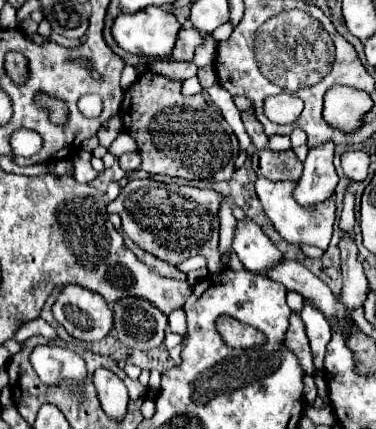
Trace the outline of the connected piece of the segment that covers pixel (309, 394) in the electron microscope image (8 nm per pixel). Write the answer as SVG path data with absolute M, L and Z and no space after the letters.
M306 376L303 380L304 382L304 392L303 397L306 403L312 404L317 397L317 388L314 384L314 376Z

